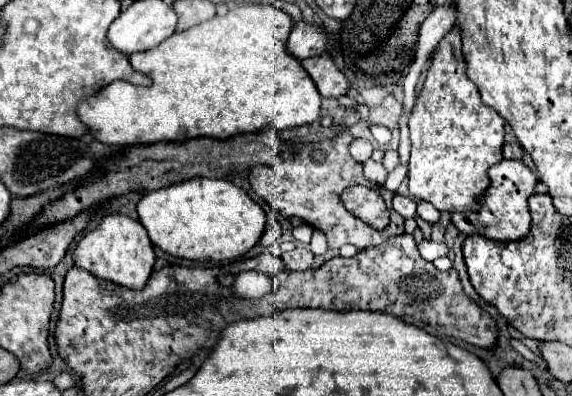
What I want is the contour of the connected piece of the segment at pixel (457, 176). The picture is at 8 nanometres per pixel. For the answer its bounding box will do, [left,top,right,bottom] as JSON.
[409,26,505,212]

